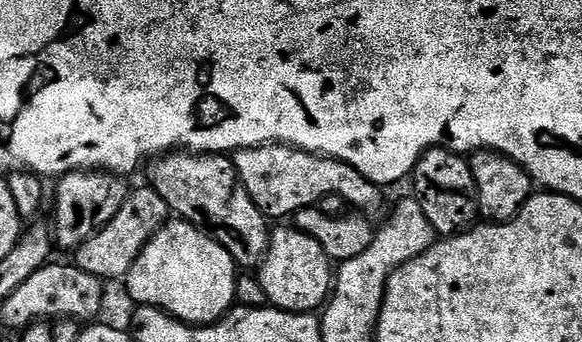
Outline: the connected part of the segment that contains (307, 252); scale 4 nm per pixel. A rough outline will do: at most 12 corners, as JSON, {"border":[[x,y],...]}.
{"border":[[293,227],[269,234],[256,270],[288,313],[325,306],[330,256]]}

